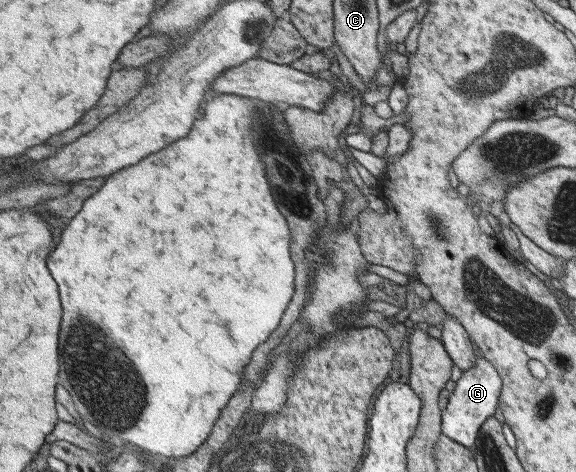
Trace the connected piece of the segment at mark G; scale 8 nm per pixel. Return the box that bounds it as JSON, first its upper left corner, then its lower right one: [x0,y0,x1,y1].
[440,357,502,447]

